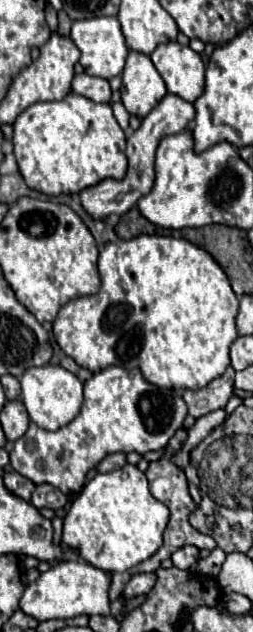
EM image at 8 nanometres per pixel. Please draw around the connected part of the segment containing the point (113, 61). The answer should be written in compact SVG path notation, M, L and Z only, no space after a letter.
M93 17L93 19L73 21L71 39L77 45L77 49L81 51L79 63L83 65L87 75L95 75L95 77L103 77L103 79L121 75L129 49L127 49L127 43L121 33L121 25L119 25L117 17Z

